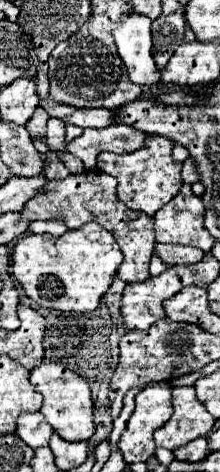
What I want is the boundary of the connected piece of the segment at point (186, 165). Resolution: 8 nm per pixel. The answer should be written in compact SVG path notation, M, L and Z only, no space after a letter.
M187 158L182 164L182 179L187 184L193 184L199 180L199 174L195 172L195 164L193 164L193 158Z

